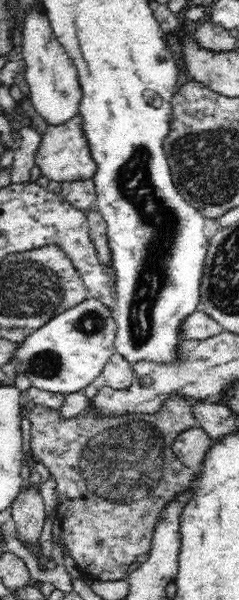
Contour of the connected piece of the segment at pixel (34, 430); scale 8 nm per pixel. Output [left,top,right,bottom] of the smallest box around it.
[21,395,198,582]

